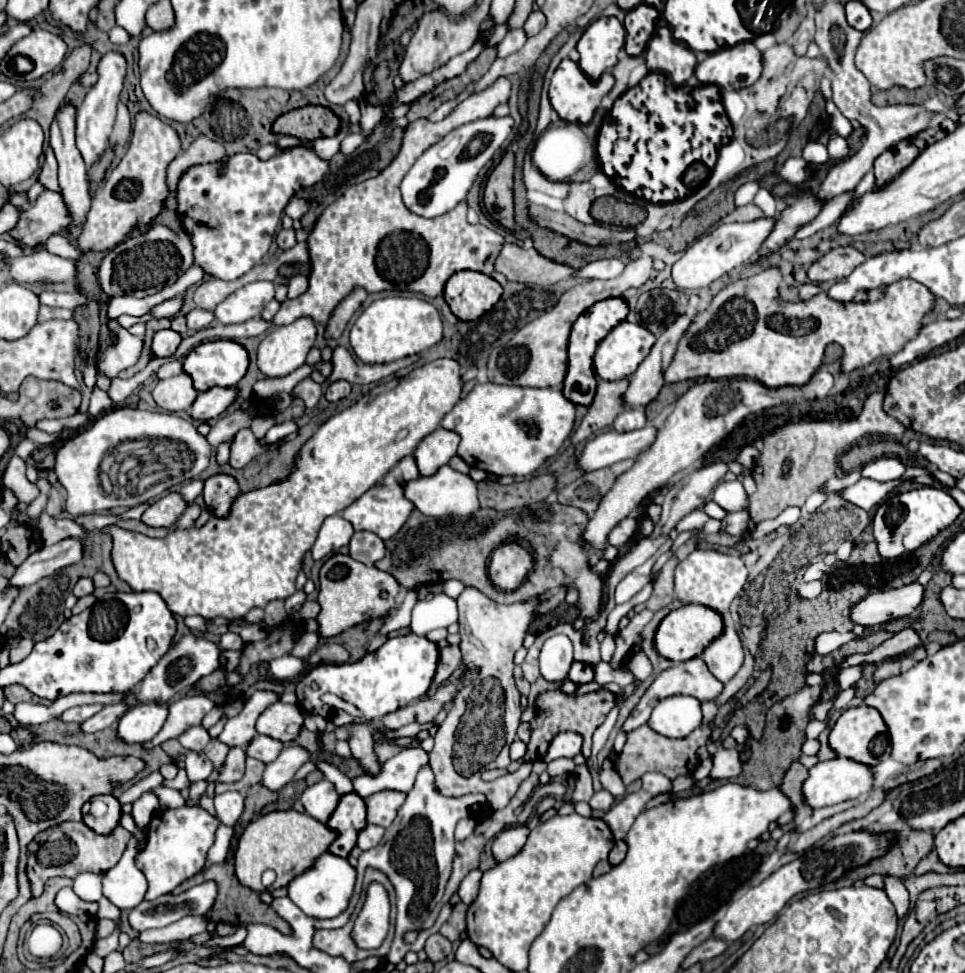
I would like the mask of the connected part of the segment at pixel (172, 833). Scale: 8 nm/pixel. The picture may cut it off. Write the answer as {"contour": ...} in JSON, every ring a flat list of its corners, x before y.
{"contour":[[196,806,162,810,160,814,156,814,150,820,146,848,142,852,138,852,138,856,136,856,136,866,144,872,144,876,148,880,146,900,156,900,158,896,172,892,184,880,202,872,202,868,206,864,206,854,208,854,210,846,214,844,214,832,216,832,218,824,220,824,220,820,216,816,212,816,204,808,196,808]]}

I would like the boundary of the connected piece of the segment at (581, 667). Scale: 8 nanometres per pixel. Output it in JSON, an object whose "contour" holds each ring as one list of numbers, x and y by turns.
{"contour":[[574,662,572,668,570,668,568,678,570,678,574,684,586,684,586,682,592,682,592,680,594,680,594,670,592,670,592,666,588,666,588,664]]}

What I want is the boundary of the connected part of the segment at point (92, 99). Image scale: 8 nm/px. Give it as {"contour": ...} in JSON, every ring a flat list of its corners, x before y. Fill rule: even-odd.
{"contour":[[120,52,104,54,98,62,96,74,98,74,98,82,90,88,82,106,76,112,76,144,87,166,92,166,96,158,108,148,108,136,114,126,118,96,122,92,122,84,126,78,126,58]]}

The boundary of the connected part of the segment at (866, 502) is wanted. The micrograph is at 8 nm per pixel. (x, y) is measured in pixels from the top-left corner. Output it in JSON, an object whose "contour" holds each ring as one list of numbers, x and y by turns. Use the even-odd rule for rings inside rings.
{"contour":[[862,478,860,482,856,482,854,486,844,490,844,498,848,502,864,508,864,510,872,510,872,506,876,506,890,492,900,488,902,482,904,482,902,478,888,480,888,482,878,482,878,480,872,480,872,478]]}

